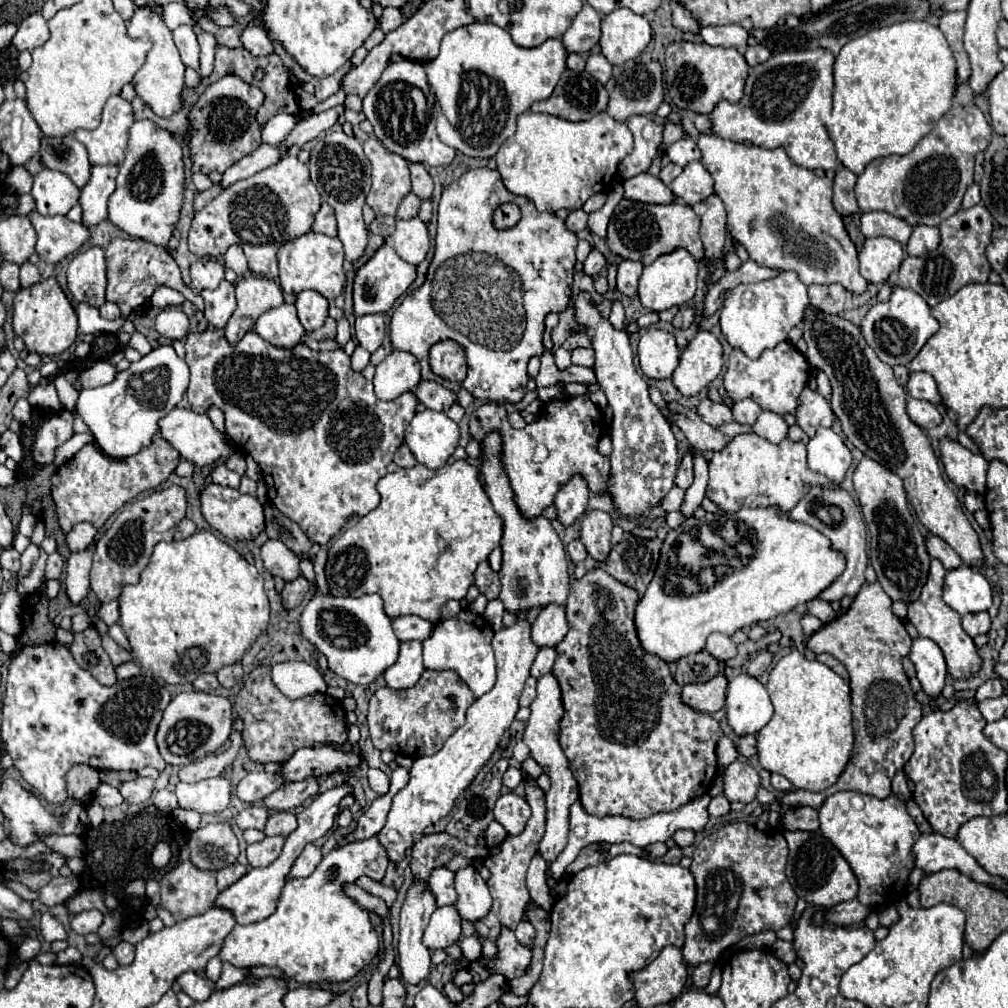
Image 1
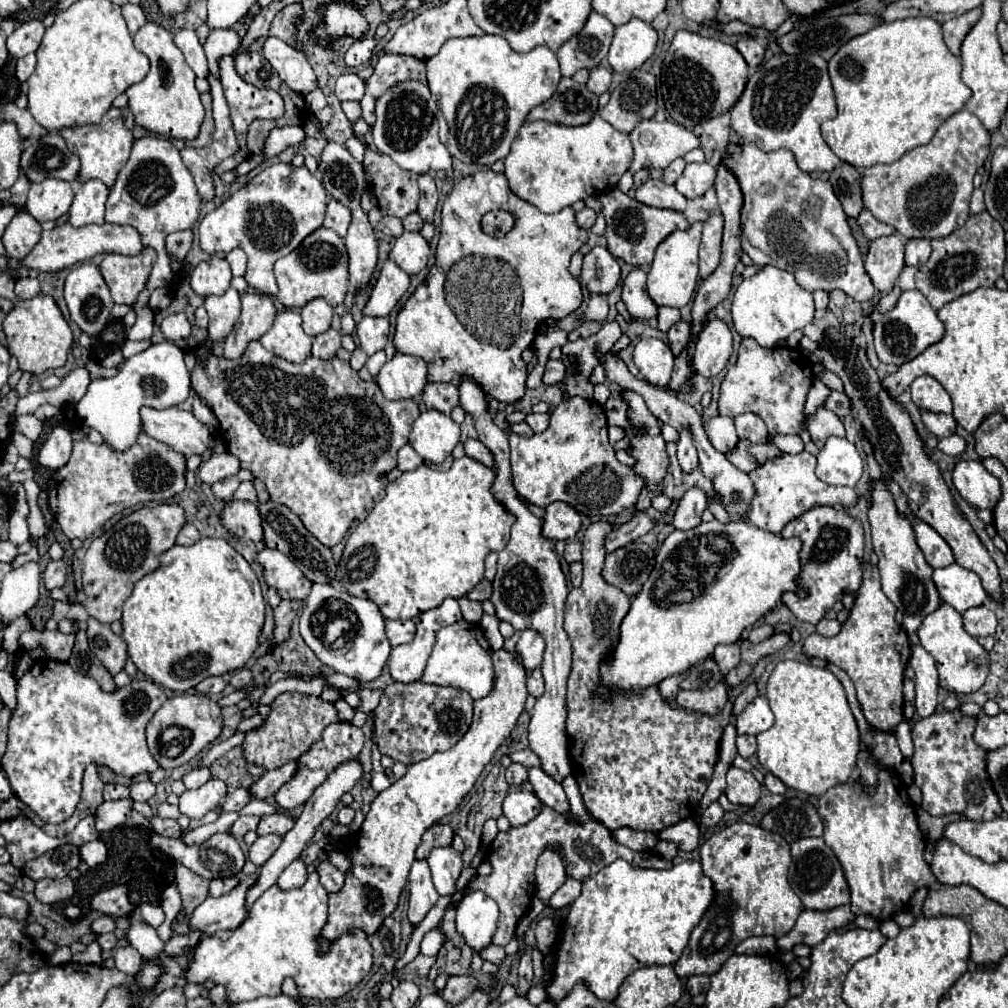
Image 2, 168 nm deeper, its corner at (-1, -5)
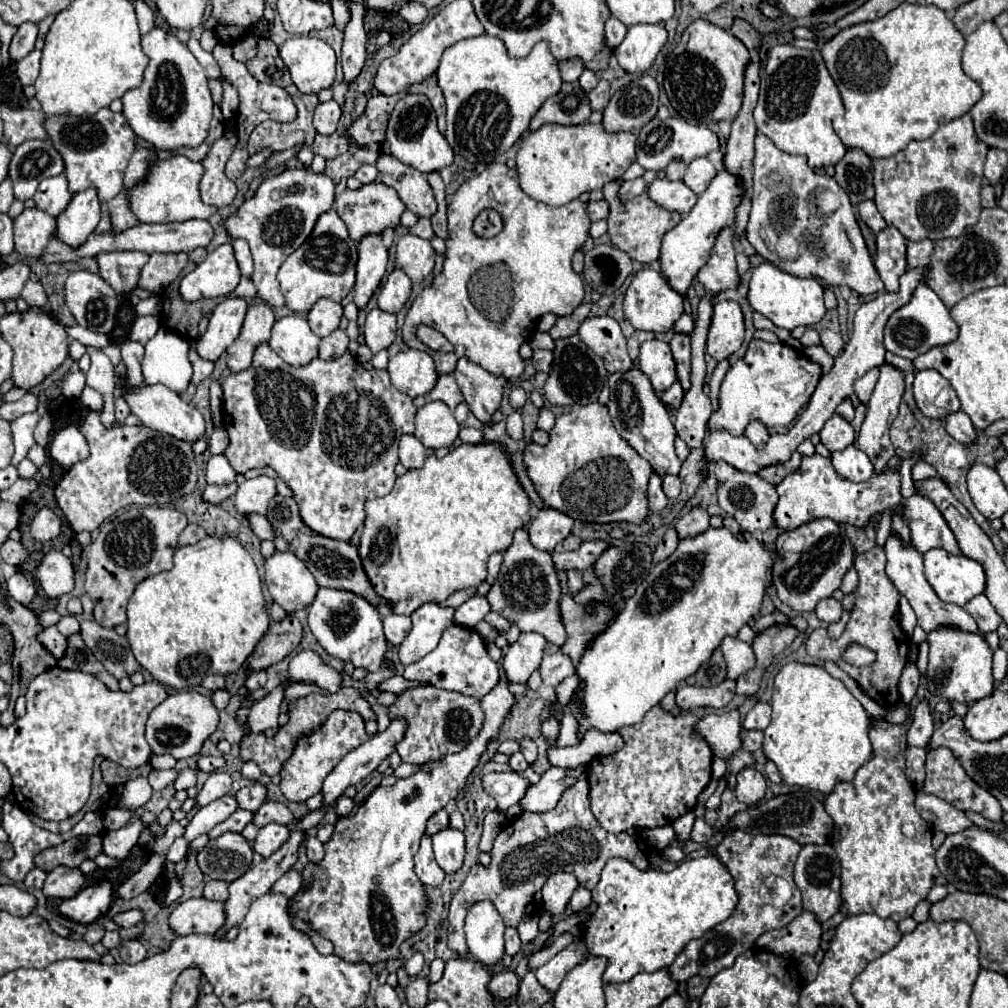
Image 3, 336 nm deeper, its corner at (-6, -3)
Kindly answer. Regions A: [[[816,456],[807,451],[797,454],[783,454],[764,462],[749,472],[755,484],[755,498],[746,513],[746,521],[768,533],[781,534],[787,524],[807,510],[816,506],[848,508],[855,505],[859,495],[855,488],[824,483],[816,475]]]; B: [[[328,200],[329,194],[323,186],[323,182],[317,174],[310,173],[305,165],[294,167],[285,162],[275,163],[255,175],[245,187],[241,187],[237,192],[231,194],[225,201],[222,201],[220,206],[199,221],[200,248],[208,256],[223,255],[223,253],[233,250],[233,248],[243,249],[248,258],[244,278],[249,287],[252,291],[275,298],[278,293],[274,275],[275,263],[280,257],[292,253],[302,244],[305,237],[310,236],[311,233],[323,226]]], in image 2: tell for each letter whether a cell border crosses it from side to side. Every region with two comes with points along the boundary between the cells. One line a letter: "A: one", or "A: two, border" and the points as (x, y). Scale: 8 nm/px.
A: one
B: one

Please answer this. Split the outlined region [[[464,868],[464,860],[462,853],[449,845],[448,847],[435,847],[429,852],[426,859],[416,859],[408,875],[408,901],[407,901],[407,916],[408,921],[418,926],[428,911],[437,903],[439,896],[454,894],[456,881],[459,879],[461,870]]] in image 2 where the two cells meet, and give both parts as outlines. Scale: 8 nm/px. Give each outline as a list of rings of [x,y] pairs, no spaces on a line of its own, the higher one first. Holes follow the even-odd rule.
[[[449,845],[448,847],[435,847],[426,857],[435,890],[439,896],[454,894],[456,881],[459,879],[464,860],[462,853]]]
[[[426,859],[414,861],[409,870],[406,890],[408,892],[408,921],[418,926],[439,899],[439,893],[435,890]]]

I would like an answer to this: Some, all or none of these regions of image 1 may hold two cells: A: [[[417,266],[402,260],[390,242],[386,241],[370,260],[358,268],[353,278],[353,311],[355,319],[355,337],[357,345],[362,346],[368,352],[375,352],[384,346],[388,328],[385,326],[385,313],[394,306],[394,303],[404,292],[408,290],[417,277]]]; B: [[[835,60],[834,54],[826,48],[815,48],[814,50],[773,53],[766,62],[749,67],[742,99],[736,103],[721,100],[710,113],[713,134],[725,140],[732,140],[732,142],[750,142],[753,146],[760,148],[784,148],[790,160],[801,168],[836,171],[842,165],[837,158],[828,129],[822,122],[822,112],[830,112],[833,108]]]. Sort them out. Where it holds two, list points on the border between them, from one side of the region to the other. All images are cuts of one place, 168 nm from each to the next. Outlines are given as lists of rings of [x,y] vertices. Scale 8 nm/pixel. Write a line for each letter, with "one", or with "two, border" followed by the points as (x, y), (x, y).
A: two, border (383, 314), (381, 312), (365, 313), (356, 317)
B: one

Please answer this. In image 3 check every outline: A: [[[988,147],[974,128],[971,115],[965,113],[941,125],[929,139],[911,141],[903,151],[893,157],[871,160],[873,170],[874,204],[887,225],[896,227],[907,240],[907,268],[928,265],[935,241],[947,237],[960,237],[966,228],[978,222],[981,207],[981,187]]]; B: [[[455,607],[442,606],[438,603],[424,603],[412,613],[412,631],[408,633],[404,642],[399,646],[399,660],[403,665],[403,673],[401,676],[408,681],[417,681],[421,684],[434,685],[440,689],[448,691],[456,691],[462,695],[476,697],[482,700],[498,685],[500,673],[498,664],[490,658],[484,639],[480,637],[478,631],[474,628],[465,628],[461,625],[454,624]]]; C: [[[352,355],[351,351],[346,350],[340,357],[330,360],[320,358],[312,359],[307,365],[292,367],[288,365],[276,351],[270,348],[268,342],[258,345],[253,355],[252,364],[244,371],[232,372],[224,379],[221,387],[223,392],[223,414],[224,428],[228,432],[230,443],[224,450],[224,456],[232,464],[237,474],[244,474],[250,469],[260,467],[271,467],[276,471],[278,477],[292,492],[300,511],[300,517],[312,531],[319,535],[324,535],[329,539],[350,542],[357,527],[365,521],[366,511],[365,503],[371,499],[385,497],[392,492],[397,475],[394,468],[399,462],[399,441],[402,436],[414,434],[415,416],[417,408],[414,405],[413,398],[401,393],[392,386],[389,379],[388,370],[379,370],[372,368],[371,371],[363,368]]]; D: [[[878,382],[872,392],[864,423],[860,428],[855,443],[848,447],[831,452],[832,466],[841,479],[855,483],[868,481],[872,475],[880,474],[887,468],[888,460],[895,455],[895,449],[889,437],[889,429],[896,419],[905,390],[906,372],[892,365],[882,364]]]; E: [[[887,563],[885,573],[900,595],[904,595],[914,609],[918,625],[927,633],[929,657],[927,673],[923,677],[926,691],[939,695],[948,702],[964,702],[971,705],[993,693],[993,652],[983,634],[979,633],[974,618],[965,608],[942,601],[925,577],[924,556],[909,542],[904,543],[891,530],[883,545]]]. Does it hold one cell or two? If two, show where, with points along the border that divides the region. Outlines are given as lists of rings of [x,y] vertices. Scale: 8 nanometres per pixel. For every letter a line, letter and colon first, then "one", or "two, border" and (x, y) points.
A: two, border (907, 242), (924, 238), (930, 238), (934, 242)
B: two, border (453, 624), (441, 634), (432, 650), (422, 658), (403, 666)
C: one
D: two, border (852, 444), (857, 446), (869, 458), (875, 473)
E: two, border (978, 632), (943, 624), (933, 628), (927, 634)

